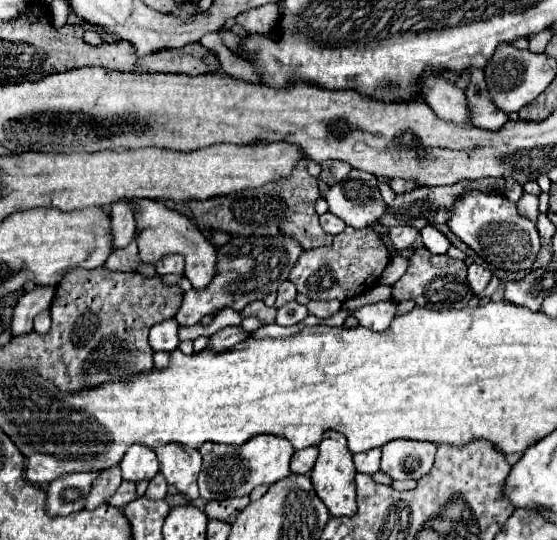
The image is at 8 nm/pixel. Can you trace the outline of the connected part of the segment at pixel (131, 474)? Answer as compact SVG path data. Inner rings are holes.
M132 445L124 453L120 461L120 469L122 469L122 479L134 483L150 481L160 471L156 453L144 445Z

